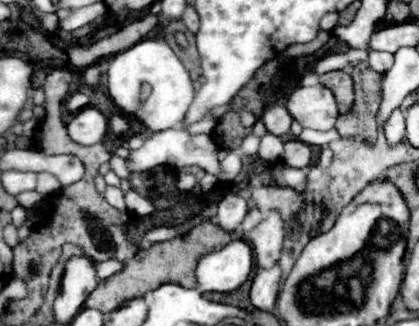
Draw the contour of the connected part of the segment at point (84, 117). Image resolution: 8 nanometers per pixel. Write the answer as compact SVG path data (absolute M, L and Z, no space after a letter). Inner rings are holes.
M95 107L85 109L73 117L73 121L67 125L67 133L79 145L95 145L103 141L107 133L107 119Z

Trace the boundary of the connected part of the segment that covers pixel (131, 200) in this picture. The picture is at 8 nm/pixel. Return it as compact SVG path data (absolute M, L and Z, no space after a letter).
M129 189L129 191L125 193L125 203L127 203L127 209L129 209L131 213L137 213L137 215L149 215L149 213L155 211L153 203L151 203L149 199L141 197L141 195L139 195L137 191L133 191L133 189Z

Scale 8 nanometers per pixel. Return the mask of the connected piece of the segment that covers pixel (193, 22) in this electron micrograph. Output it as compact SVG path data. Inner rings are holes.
M187 5L181 21L187 25L187 29L189 29L191 33L197 33L197 29L199 29L199 15L197 15L197 11L195 11L193 5Z

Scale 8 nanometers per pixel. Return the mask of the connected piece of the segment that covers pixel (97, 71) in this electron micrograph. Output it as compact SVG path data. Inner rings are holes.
M101 61L95 63L95 65L89 65L85 71L83 71L83 77L85 77L85 83L91 85L91 87L97 87L99 85L99 77L101 77Z

